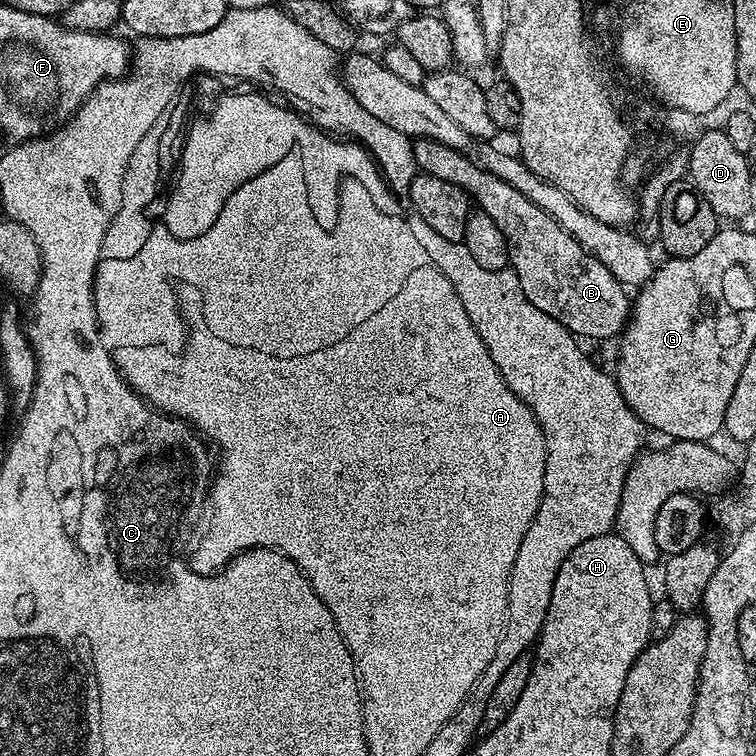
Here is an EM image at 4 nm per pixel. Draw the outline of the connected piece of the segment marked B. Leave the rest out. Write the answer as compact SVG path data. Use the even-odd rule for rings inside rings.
M413 139L412 149L414 162L423 175L442 178L442 182L450 182L463 189L474 201L475 207L485 212L494 221L494 226L502 230L502 238L506 238L508 243L508 263L512 273L516 275L518 282L522 282L522 294L526 294L526 298L530 298L530 302L534 302L534 306L538 306L542 314L566 326L566 330L577 338L589 336L592 340L608 340L611 336L616 338L623 333L630 315L630 296L624 293L627 292L625 285L619 284L614 274L610 274L610 270L606 270L606 266L598 262L598 258L588 253L570 233L562 230L562 226L558 226L558 222L554 222L554 218L550 218L546 210L534 206L534 202L514 190L510 182L494 178L494 174L481 168L475 159L450 146L442 146L442 142Z

